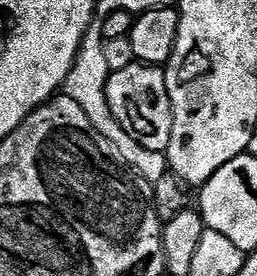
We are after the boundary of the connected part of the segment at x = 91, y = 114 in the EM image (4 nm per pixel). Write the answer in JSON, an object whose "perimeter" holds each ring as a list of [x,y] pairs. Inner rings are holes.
{"perimeter":[[[100,25],[90,26],[81,42],[81,50],[77,53],[76,60],[73,61],[73,67],[65,81],[63,93],[71,100],[75,100],[75,104],[79,104],[79,108],[83,108],[87,120],[91,120],[91,124],[95,124],[97,131],[103,132],[103,136],[107,136],[107,140],[111,140],[111,144],[115,144],[115,148],[121,154],[121,159],[133,171],[142,174],[150,184],[158,182],[161,177],[170,173],[168,157],[162,152],[151,152],[147,148],[143,148],[143,144],[139,144],[139,140],[131,140],[131,136],[127,136],[127,132],[123,132],[123,124],[119,124],[119,120],[115,120],[115,112],[111,112],[111,106],[107,104],[107,84],[111,71],[107,68],[107,60],[103,57],[104,43],[105,39],[101,36]]]}

